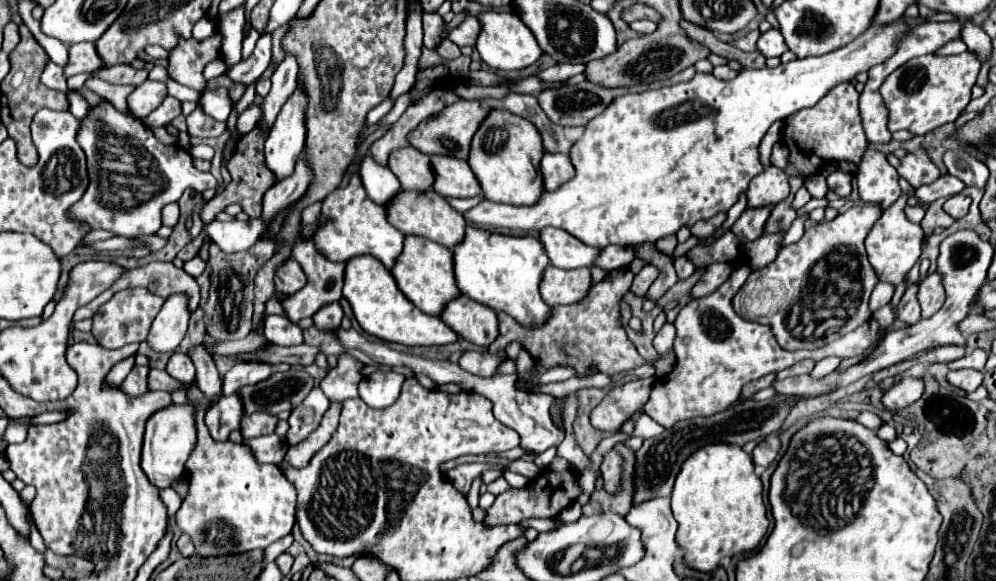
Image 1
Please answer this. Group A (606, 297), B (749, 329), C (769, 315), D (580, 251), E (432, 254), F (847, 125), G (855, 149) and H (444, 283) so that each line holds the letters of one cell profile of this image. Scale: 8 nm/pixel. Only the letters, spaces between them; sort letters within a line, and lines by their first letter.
A
B
C
D
E H
F G

